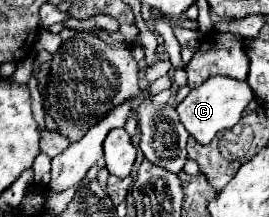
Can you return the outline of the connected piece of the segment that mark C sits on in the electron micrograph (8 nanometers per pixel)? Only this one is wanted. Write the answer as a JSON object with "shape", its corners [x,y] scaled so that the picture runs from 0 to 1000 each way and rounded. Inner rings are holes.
{"shape":[[[784,355],[755,392],[710,410],[710,429],[658,484],[658,521],[695,613],[732,659],[777,659],[814,604],[859,594],[888,567],[903,502],[941,456],[941,419],[918,373],[874,373],[851,355]]]}

